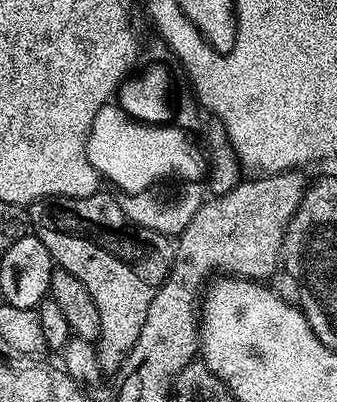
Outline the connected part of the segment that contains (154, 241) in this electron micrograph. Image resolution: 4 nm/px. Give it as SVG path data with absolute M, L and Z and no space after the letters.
M103 192L85 198L40 198L27 207L26 218L30 223L31 233L35 234L38 240L42 240L42 244L46 244L46 252L50 252L53 263L59 269L70 272L75 278L82 280L82 284L86 284L86 292L94 296L98 320L102 320L98 339L101 363L105 367L115 367L123 363L138 340L138 332L142 332L146 312L150 312L150 300L154 300L158 288L168 279L168 272L172 269L174 246L171 241L168 243L167 233L136 228L132 230L131 238L128 235L128 218L122 214L115 197Z

